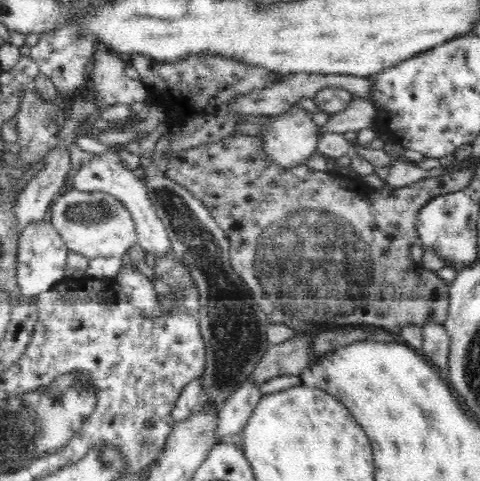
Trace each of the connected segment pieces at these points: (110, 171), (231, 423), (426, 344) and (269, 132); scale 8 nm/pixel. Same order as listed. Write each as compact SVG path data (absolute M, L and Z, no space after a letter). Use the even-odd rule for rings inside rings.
M114 152L93 156L92 160L84 163L73 174L73 188L84 192L107 192L120 200L133 216L137 242L144 252L152 254L155 260L173 252L166 229L149 201L146 183L143 179L138 179Z
M252 376L235 386L235 389L218 410L216 443L224 443L222 441L224 436L232 436L233 434L240 436L243 426L255 411L260 397L259 386L256 385Z
M426 321L421 326L421 333L423 334L423 345L420 353L445 375L451 343L446 327L443 324L436 323L436 321Z
M294 104L286 112L276 115L273 121L264 123L266 128L260 134L262 145L264 145L262 149L277 166L284 167L284 169L306 166L310 157L317 153L316 145L325 131L312 122L310 116L311 113ZM320 130L323 132L321 135L318 134Z

